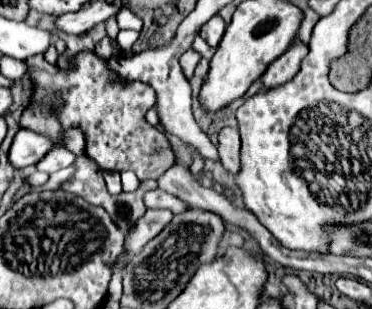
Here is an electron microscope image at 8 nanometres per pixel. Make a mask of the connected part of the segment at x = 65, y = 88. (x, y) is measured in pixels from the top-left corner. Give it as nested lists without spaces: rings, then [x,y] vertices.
[[[79,51],[71,59],[73,67],[69,71],[61,71],[59,65],[51,65],[43,55],[41,57],[27,57],[27,75],[33,81],[33,95],[31,103],[23,109],[19,127],[21,129],[33,129],[35,133],[45,133],[53,141],[53,145],[63,147],[63,131],[71,127],[79,127],[85,137],[85,155],[93,159],[103,171],[135,171],[140,182],[146,179],[158,179],[169,165],[173,165],[173,149],[167,141],[165,133],[151,127],[145,121],[145,113],[155,105],[155,91],[141,83],[141,81],[129,81],[119,79],[111,69],[107,67],[107,61],[97,57],[95,51]]]

